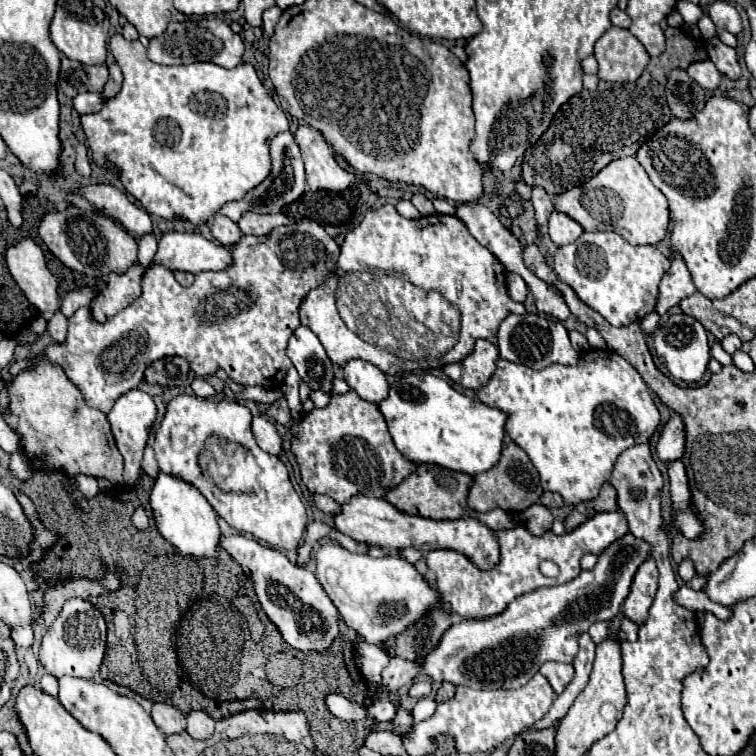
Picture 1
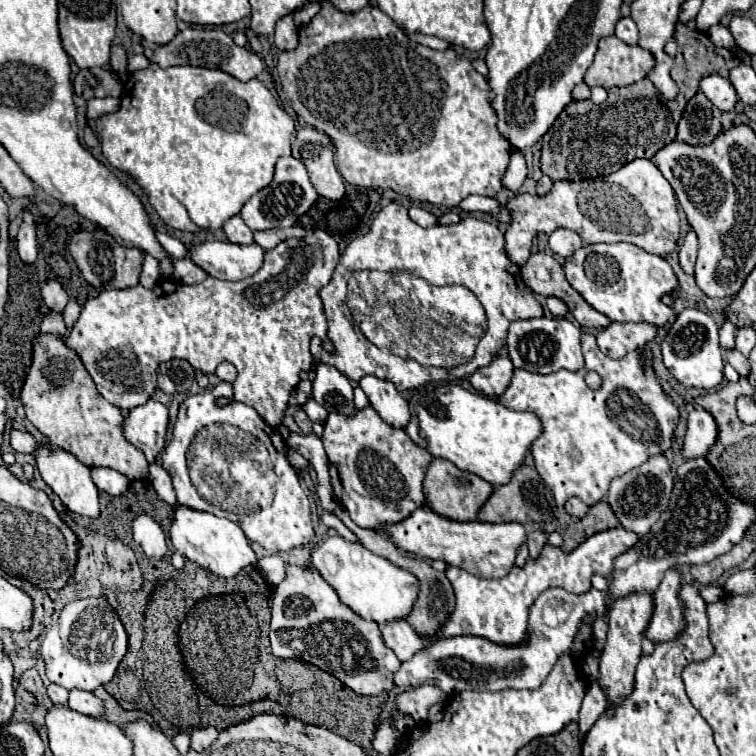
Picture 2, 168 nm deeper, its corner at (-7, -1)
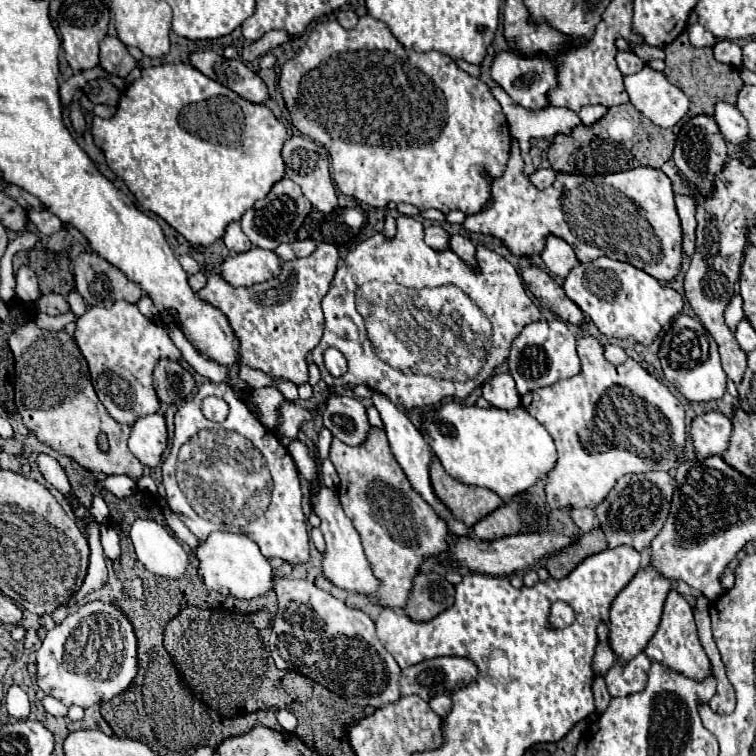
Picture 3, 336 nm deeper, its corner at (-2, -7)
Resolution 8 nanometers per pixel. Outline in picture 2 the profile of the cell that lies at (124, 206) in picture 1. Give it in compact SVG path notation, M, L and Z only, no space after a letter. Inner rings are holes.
M156 231L156 239L160 241L160 245L164 245L164 249L166 249L172 257L178 257L178 259L184 259L184 257L186 257L188 249L186 249L186 245L180 243L178 239L174 239L174 237L166 235L166 233L160 233L160 231Z

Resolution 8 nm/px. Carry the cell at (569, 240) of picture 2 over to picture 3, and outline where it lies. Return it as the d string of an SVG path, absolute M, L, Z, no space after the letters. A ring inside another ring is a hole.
M549 237L547 239L547 247L543 249L541 259L547 265L551 275L563 277L563 279L569 275L571 267L575 267L575 263L579 263L575 253L573 253L573 247L559 237Z

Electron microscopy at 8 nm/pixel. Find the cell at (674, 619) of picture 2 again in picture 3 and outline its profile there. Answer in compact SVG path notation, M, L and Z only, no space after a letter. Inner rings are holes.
M671 591L667 595L659 629L651 637L651 641L647 643L645 655L651 661L657 661L663 667L667 667L671 671L679 671L681 675L687 675L689 679L695 679L695 681L703 681L703 679L707 679L707 675L711 675L711 663L703 651L703 647L699 645L699 637L697 637L697 629L695 629L695 621L693 621L693 611L691 611L689 603L677 591Z

